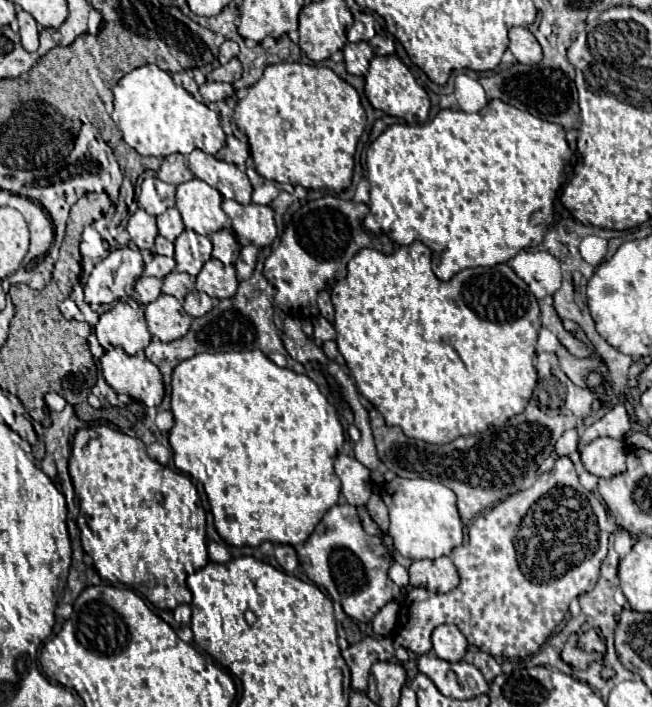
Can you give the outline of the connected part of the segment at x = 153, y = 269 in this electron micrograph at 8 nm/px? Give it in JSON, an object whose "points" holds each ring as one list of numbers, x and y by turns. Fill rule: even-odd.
{"points":[[154,254,152,256,152,262,146,264,144,268,144,276,156,276,156,278,164,278,166,274,170,274,176,262,174,258,166,258,166,256,160,256,160,254]]}

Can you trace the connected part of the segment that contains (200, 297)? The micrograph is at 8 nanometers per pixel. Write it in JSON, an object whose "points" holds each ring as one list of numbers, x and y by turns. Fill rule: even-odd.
{"points":[[194,290,194,292,190,292,190,294,186,296,186,300,184,300,184,310,186,310,192,318,204,316,206,312,212,310,212,298,210,298,208,294,204,294,204,292]]}

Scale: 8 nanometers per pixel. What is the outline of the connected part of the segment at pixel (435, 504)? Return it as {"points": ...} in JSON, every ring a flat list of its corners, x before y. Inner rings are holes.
{"points":[[396,476,392,482,384,484,382,500,390,512,388,534,394,540,394,548,402,556,410,560,440,558,448,556,456,546,462,544,464,528,456,508,456,496,450,488,424,478,408,480]]}

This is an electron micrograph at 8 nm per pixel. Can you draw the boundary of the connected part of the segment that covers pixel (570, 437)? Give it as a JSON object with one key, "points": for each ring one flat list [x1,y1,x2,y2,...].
{"points":[[572,428,572,430,566,430,560,440,556,442,556,452,558,456,570,456,576,452,576,444,578,444,578,430]]}

